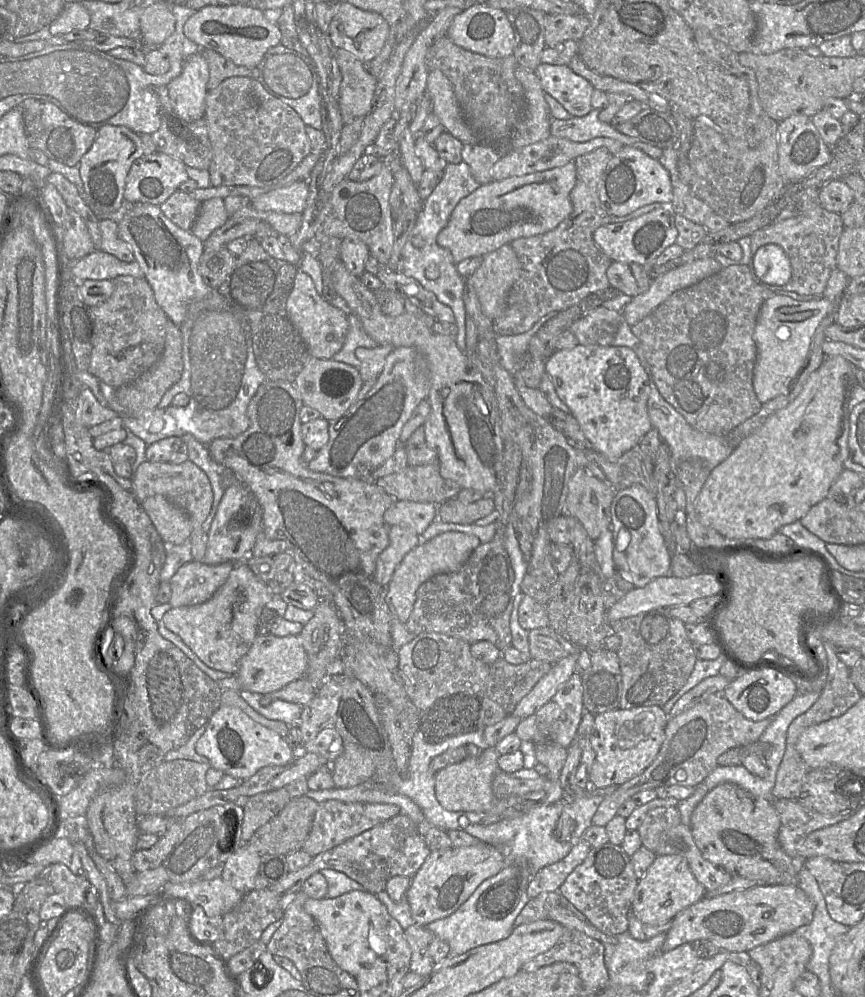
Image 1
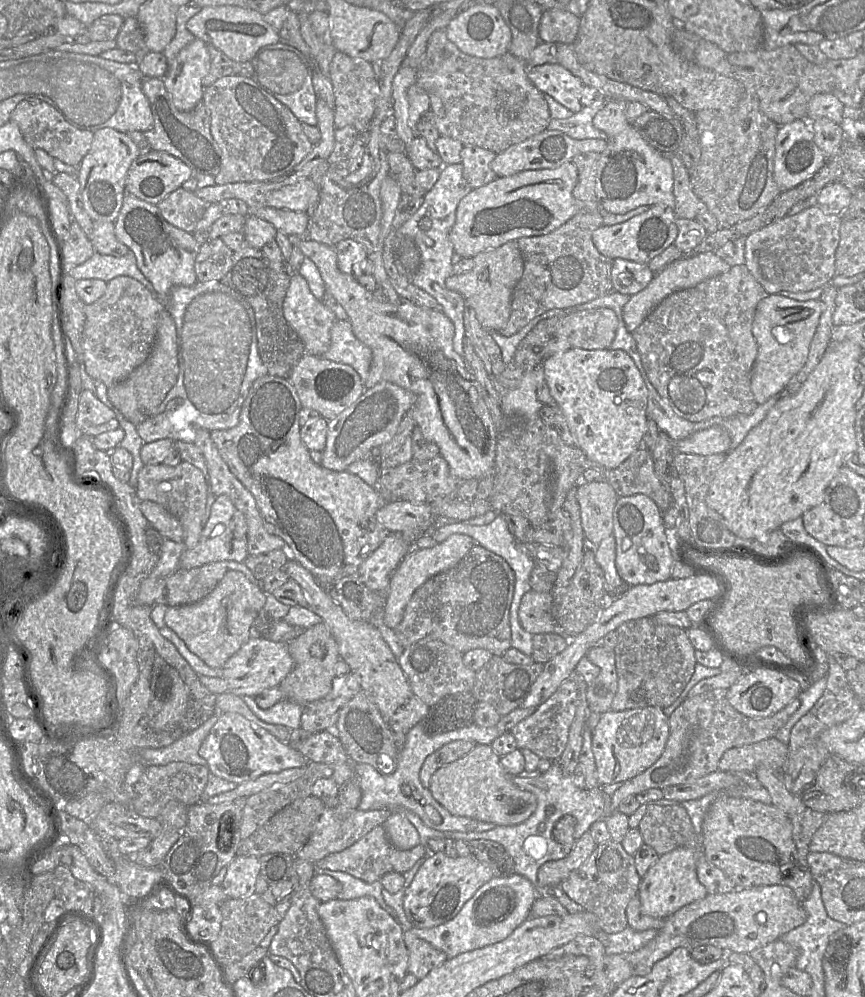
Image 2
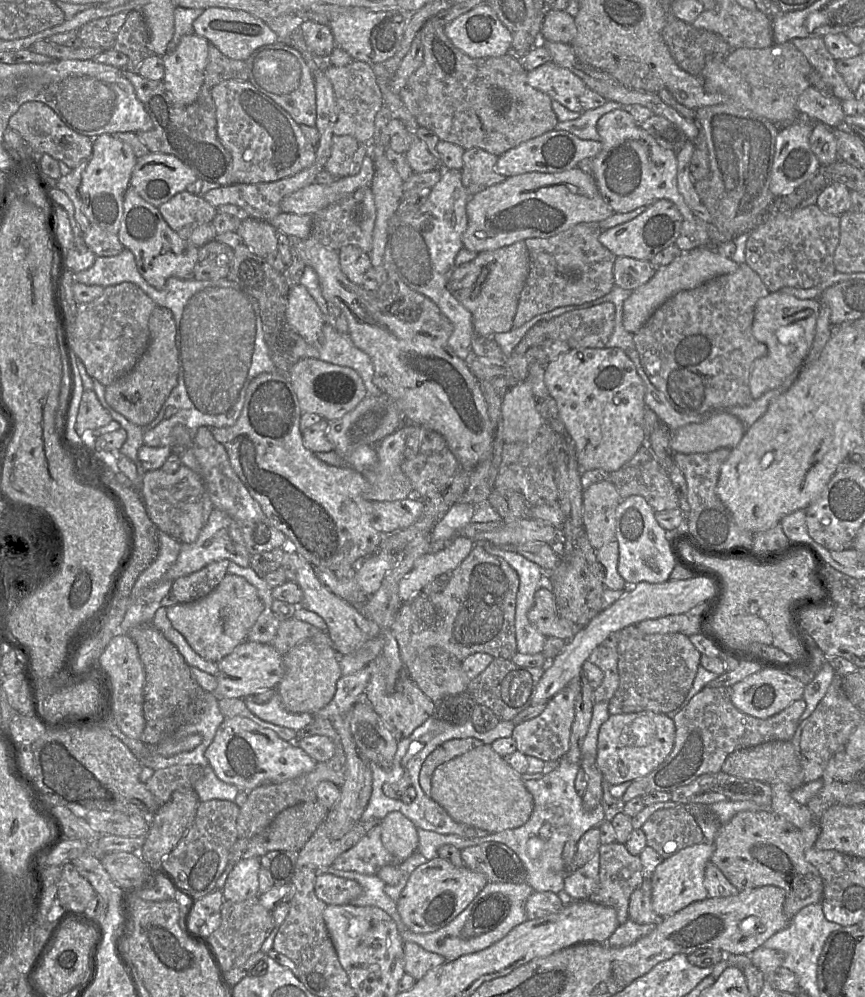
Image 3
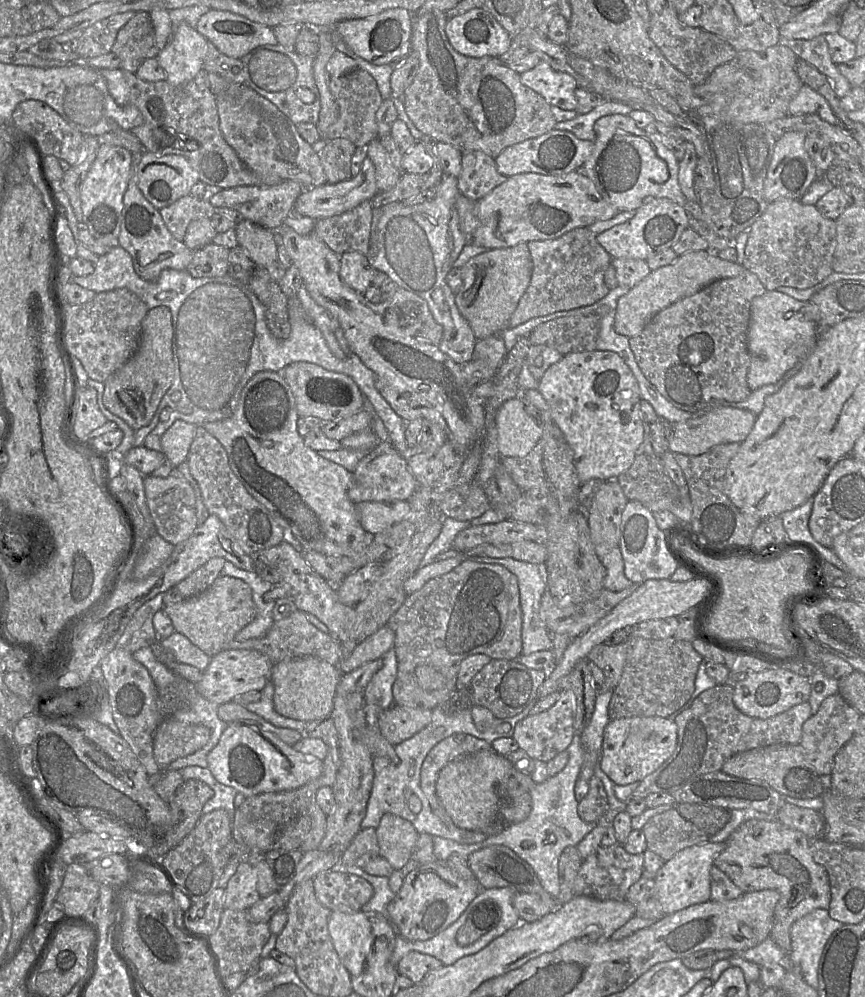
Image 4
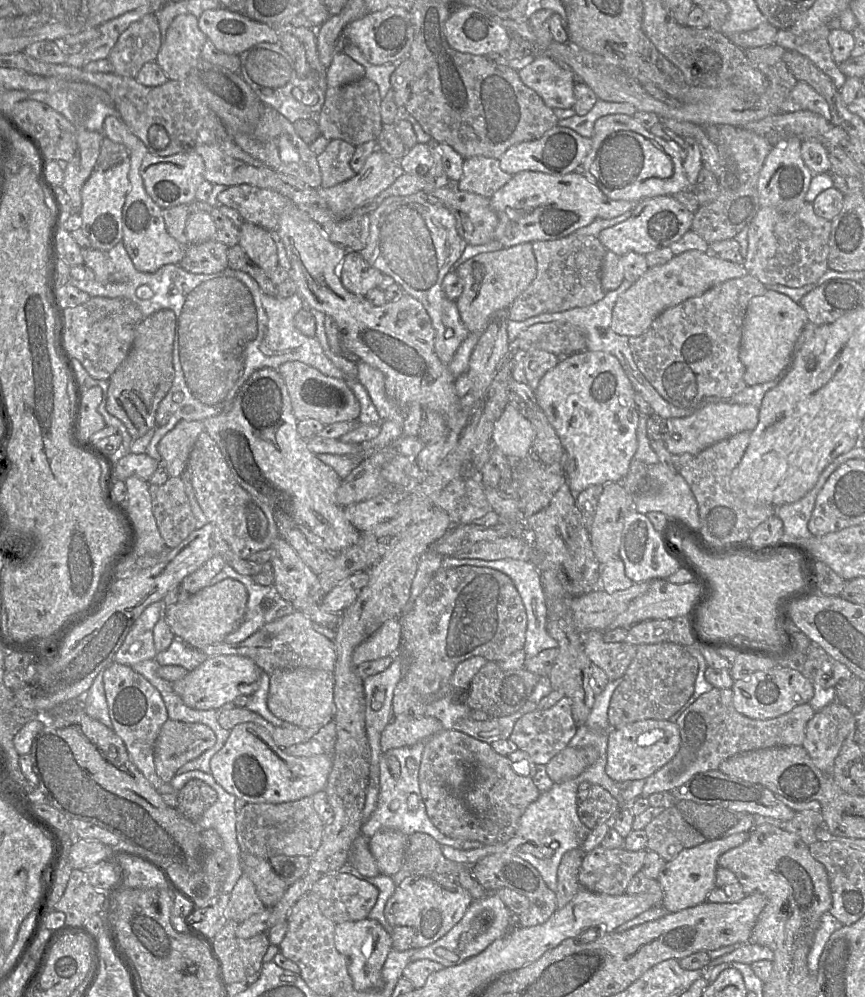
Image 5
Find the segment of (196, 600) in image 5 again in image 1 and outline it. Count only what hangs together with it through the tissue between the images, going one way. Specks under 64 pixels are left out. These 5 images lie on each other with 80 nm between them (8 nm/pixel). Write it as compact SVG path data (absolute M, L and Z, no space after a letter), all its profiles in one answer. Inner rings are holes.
M245 561L235 567L227 581L206 602L170 609L162 623L212 669L235 675L242 657L258 635L258 620L273 593L267 583L256 577Z

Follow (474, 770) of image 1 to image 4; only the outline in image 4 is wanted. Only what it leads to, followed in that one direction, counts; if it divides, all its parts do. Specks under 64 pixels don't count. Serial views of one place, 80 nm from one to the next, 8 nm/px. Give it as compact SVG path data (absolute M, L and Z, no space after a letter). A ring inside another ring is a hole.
M490 747L462 755L442 768L436 781L436 795L457 827L492 836L529 816L532 808L530 793L515 797L507 804L500 802L497 796L497 784L508 778L512 767L506 756L496 753Z

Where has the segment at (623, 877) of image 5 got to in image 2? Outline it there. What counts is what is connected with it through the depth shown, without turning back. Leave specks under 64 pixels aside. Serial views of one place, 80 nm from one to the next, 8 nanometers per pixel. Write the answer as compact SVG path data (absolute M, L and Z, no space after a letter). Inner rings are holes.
M610 839L596 845L586 861L572 871L560 887L584 910L596 915L603 932L613 934L628 926L626 908L630 900L638 894L641 879L635 867L634 856L628 854L621 843Z

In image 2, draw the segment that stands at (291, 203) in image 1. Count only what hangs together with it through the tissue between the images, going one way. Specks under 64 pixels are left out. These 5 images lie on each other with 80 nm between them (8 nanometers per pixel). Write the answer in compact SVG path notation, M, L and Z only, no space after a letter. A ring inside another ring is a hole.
M307 178L271 192L266 197L265 206L306 213L316 200L319 201L319 188Z

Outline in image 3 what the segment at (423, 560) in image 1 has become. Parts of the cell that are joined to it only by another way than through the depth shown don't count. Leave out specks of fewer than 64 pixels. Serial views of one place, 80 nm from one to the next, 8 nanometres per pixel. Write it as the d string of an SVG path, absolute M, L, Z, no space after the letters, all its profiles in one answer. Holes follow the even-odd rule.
M455 536L444 549L421 556L413 569L399 582L399 597L402 603L410 600L436 577L458 567L474 545L475 542L468 537Z

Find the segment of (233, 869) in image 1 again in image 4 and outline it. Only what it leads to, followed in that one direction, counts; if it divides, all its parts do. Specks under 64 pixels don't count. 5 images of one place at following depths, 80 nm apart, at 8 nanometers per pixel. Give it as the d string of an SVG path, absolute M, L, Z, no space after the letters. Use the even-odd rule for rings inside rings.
M242 860L224 889L224 908L247 911L260 898L256 870L250 862Z

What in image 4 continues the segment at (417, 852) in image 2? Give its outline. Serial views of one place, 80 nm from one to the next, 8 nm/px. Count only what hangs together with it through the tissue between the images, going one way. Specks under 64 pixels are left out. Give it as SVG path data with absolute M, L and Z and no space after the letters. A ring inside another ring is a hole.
M367 828L361 829L354 837L342 854L340 862L344 865L364 868L371 859L378 856L380 855L376 828Z

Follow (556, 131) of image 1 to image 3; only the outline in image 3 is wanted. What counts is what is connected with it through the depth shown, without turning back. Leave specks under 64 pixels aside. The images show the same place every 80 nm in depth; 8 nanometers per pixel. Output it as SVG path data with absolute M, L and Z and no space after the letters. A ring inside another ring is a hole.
M606 101L600 107L583 110L577 119L558 121L554 129L570 132L582 140L600 141L600 136L596 130L597 121L602 115L617 109L625 110L625 106L620 103Z

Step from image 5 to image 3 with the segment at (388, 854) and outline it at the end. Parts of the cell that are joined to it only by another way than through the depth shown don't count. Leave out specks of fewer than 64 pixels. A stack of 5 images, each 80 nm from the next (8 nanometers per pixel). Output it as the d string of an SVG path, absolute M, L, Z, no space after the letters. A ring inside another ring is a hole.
M390 812L380 822L381 840L386 850L402 863L418 851L417 827L401 812Z

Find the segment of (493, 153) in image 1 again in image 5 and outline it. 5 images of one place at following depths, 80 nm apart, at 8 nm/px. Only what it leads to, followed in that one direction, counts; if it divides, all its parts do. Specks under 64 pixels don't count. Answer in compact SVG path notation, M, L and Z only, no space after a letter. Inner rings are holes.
M474 156L464 159L463 174L456 188L490 199L512 176L500 168L499 159Z

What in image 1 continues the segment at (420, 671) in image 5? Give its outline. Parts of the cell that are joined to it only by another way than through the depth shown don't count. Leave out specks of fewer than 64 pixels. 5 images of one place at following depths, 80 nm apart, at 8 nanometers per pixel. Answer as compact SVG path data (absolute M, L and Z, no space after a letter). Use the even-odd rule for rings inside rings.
M500 517L492 541L480 544L460 570L438 574L423 583L405 626L414 635L436 632L461 638L469 644L489 641L501 651L511 645L510 614L512 610L512 584L514 570L505 549L508 523L513 517Z

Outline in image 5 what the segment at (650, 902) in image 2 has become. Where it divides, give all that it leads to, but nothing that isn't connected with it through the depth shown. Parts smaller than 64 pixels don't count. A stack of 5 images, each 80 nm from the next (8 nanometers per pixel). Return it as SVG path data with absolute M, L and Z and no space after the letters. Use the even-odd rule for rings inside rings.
M740 832L716 840L707 840L696 847L682 850L673 860L666 862L657 878L663 890L661 905L669 913L675 913L707 901L715 886L719 857L744 843L748 837L749 832Z

